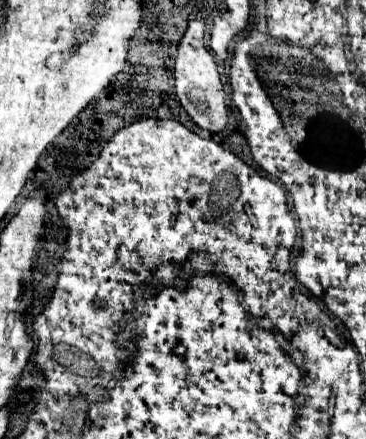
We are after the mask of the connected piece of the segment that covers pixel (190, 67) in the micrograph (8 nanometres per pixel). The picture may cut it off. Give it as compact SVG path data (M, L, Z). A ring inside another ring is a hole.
M200 18L190 19L187 32L183 34L181 42L177 44L177 56L175 56L175 92L183 108L189 112L193 122L199 128L221 132L227 126L227 106L225 106L225 92L221 84L221 76L217 72L215 58L205 48L204 21Z

